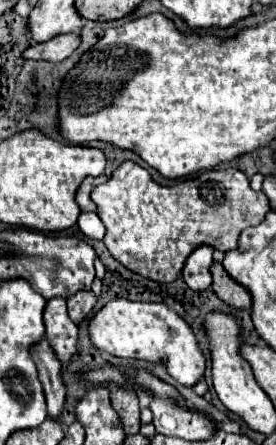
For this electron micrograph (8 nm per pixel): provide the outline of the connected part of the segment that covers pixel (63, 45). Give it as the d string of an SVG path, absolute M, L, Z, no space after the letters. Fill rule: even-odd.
M65 33L57 35L45 43L29 45L23 51L25 59L43 59L43 61L63 61L79 47L79 33Z

